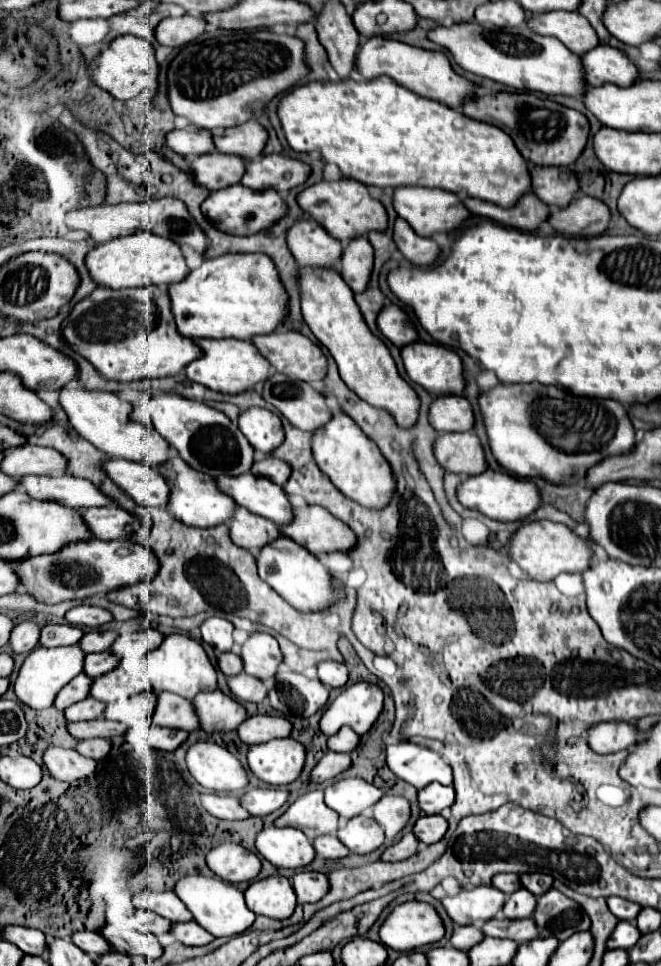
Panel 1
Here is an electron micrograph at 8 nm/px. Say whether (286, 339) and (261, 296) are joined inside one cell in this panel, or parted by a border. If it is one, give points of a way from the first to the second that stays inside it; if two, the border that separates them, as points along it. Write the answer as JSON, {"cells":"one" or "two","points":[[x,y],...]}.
{"cells":"two","points":[[252,340],[255,336],[270,334],[271,332],[274,332],[275,330],[278,330],[283,327]]}

